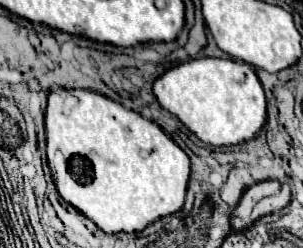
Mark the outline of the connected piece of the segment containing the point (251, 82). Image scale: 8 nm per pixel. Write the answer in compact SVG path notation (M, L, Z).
M201 57L167 69L153 83L163 109L209 145L237 145L259 133L265 123L265 93L255 69L243 61Z

